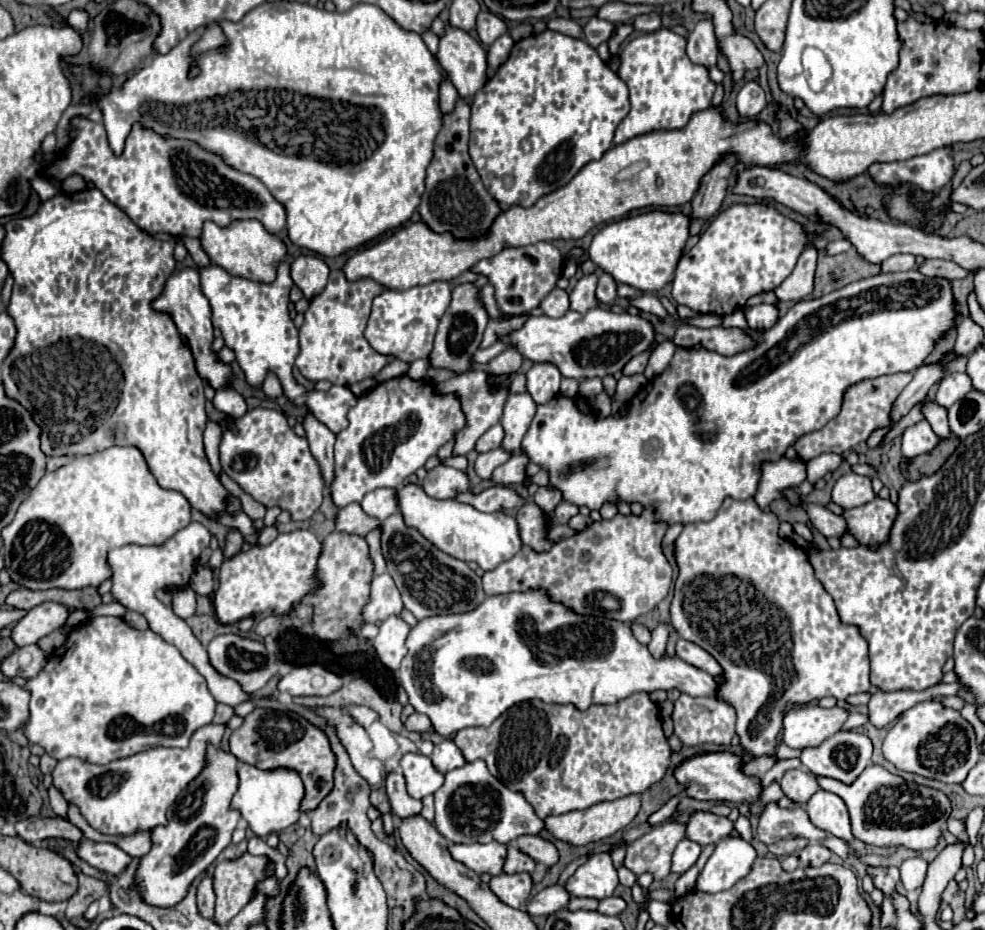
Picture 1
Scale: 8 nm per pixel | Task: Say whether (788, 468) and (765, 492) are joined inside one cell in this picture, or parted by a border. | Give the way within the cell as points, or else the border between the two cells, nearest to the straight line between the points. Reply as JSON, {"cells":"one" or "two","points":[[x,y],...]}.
{"cells":"one","points":[[775,478]]}

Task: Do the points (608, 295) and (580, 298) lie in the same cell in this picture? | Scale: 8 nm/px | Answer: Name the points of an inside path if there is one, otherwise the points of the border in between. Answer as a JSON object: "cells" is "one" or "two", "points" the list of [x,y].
{"cells":"two","points":[[601,306],[601,303],[599,303],[599,300],[596,296],[596,290],[599,275],[602,271]]}

